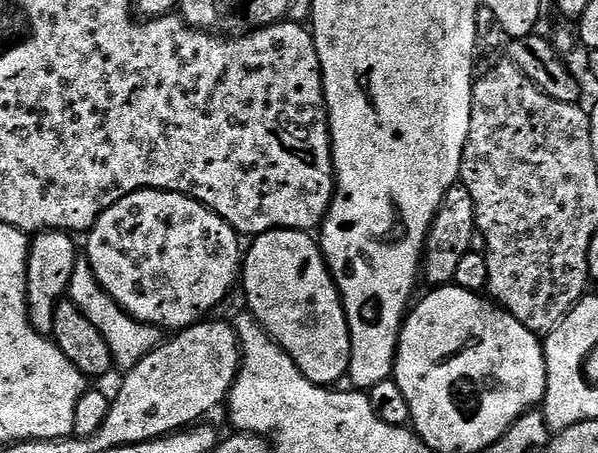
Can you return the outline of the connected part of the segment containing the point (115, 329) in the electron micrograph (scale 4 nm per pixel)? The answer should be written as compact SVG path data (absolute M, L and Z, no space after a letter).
M80 261L75 265L68 299L78 306L80 313L84 313L88 321L92 321L92 325L96 325L96 329L100 329L104 341L108 341L108 349L112 349L114 365L119 372L131 371L136 364L144 361L144 357L148 357L148 353L152 353L152 349L164 342L163 328L136 321L120 304L112 301L112 297L102 288L100 281L96 281L89 262Z

